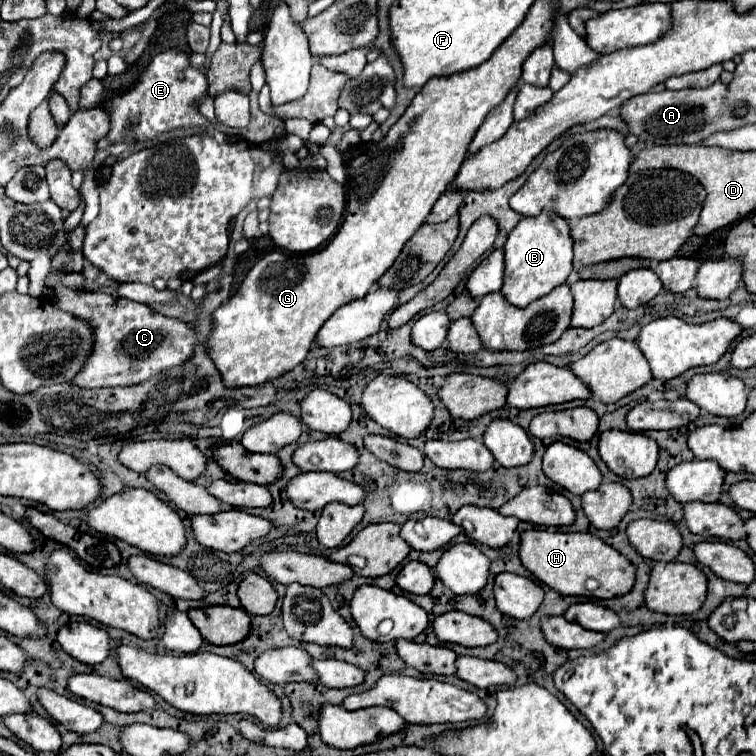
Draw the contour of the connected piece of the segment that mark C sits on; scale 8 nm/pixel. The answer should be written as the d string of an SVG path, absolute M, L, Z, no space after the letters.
M56 284L52 298L60 310L92 322L94 326L94 350L86 360L86 366L76 374L74 382L80 388L106 388L106 386L132 386L148 380L156 372L180 366L186 362L196 344L196 334L190 324L168 318L156 312L150 304L140 304L128 298L114 298L104 292L86 292Z

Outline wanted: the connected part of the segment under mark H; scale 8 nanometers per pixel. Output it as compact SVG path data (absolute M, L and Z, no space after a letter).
M526 530L520 542L520 560L542 584L566 596L604 600L628 594L634 586L634 564L590 532Z

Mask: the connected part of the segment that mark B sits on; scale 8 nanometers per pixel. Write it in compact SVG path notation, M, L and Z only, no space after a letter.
M542 210L540 216L522 218L518 226L510 232L504 244L504 286L502 294L508 304L518 308L550 294L556 286L564 284L572 272L572 238L570 226L564 218L552 214L552 210Z

